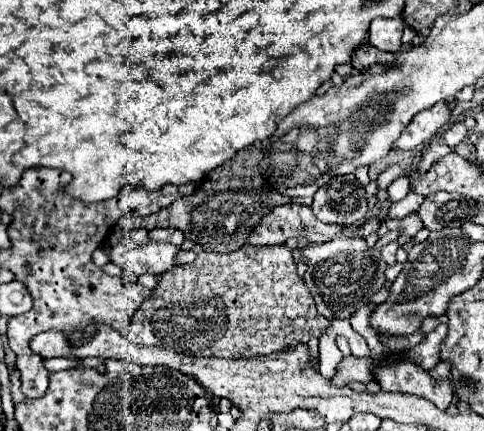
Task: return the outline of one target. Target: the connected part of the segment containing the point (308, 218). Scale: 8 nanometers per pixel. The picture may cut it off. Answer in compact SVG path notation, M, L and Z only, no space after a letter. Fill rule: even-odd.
M291 202L277 206L269 216L265 216L247 242L253 246L285 244L293 236L305 236L309 242L321 244L337 234L341 234L341 226L325 224L313 216L309 206Z

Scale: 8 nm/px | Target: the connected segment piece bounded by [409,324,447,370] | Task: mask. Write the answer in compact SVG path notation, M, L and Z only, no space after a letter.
M439 324L431 334L427 334L427 338L425 338L423 342L419 342L419 344L411 350L409 358L415 360L421 368L433 370L433 368L437 366L437 362L441 360L441 358L439 358L439 344L441 344L441 340L443 340L445 336L447 336L447 324Z

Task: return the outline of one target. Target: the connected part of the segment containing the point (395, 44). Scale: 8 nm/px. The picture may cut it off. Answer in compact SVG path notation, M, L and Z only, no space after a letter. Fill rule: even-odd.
M377 18L369 26L369 40L375 48L383 52L397 52L401 46L405 22L403 18Z

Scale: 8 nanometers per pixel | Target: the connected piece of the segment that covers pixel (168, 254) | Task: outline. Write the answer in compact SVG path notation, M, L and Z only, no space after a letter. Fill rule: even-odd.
M123 238L111 248L111 262L121 266L125 274L163 274L173 268L173 260L179 248L167 242L135 244L131 238Z

